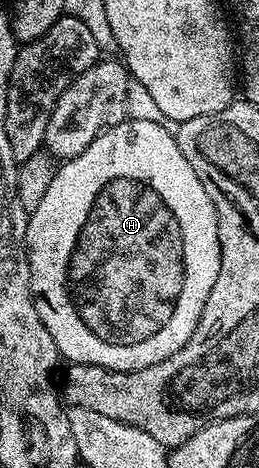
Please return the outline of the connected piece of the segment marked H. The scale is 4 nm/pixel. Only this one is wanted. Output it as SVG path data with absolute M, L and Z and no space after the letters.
M131 118L120 124L106 127L77 157L65 159L57 167L50 186L46 186L46 194L42 202L28 217L28 229L24 235L24 247L28 250L30 266L30 286L32 299L36 302L38 318L50 330L50 338L54 338L54 346L65 361L74 364L102 366L111 372L133 372L146 366L154 366L154 362L162 362L182 350L194 334L194 326L198 326L198 318L202 318L202 306L206 306L206 298L210 298L210 290L214 290L214 281L218 279L220 265L220 243L218 242L218 217L214 210L214 202L210 202L210 194L202 190L202 182L198 182L198 174L182 158L182 150L178 150L175 135L168 128L154 126L154 122L142 122Z

